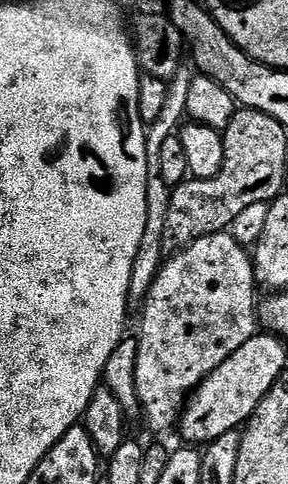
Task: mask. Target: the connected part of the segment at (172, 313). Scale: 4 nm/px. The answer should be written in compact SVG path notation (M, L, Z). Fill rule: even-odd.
M233 232L213 233L196 239L187 249L177 250L174 257L158 270L152 287L141 302L142 326L136 330L138 354L136 355L136 395L141 416L154 433L173 430L180 420L180 410L189 394L200 382L212 375L224 359L228 359L248 339L259 332L260 322L254 301L254 262L251 254L233 237Z

